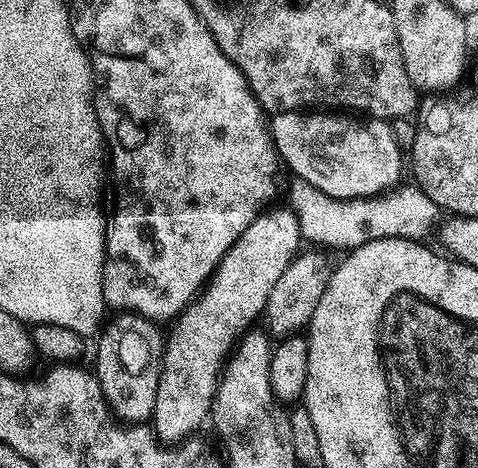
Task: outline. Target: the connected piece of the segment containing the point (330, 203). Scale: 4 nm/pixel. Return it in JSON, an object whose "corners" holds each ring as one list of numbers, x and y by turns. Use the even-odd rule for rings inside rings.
{"corners":[[293,178,291,180,292,188,288,191,287,206,294,213,294,217,298,217,298,229,300,230,301,240,310,242,320,249,328,249,324,247,344,247,343,249,351,249,361,247,363,243,369,243,372,239,391,239,400,237,405,234,404,226,408,223,407,238,417,241,423,240,424,234,432,225,432,221,438,216,438,209,434,205,434,201,430,201,430,197,426,197,420,188,412,185,409,186,408,195,403,195,400,189,392,189,387,193,381,193,371,196,367,199,339,199,338,197,330,197,326,193,322,193,322,189,318,189,314,185,310,185,304,179]]}

